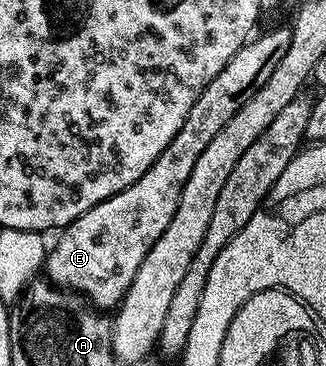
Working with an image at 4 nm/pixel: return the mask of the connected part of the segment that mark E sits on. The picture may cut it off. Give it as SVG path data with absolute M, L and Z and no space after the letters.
M287 26L259 35L245 43L241 51L234 53L234 57L230 57L222 73L218 73L218 77L214 77L214 81L210 81L210 85L202 89L202 97L194 101L194 109L190 109L182 129L178 129L170 145L162 149L154 165L150 165L150 169L146 169L146 173L142 173L142 177L138 177L134 185L94 205L94 209L82 213L82 217L78 217L59 232L60 240L53 247L51 244L44 260L43 270L49 283L82 293L84 298L97 309L119 307L120 302L124 300L124 295L130 289L130 281L134 281L134 273L138 273L138 265L146 261L146 253L150 253L154 241L158 241L158 237L166 233L166 225L170 225L170 217L174 217L174 209L178 209L178 201L182 197L182 185L186 185L186 177L190 177L190 169L194 169L194 161L202 157L202 149L206 149L206 145L214 141L218 129L222 129L222 125L226 125L226 121L230 121L230 117L234 117L234 113L238 113L238 109L242 109L242 105L246 105L246 101L250 101L250 97L254 97L254 93L258 93L258 89L266 85L270 73L274 73L274 68L278 65L278 61L282 61L286 49L290 49L292 33Z

